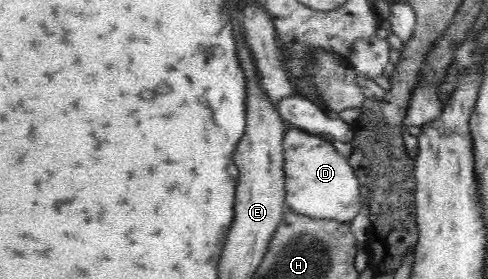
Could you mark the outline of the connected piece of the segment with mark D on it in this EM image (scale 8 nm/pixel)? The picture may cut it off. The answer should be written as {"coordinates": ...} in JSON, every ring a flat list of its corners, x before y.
{"coordinates":[[288,126,283,140,286,209,296,215,352,223,360,214,360,183,349,159,340,155,327,138]]}

